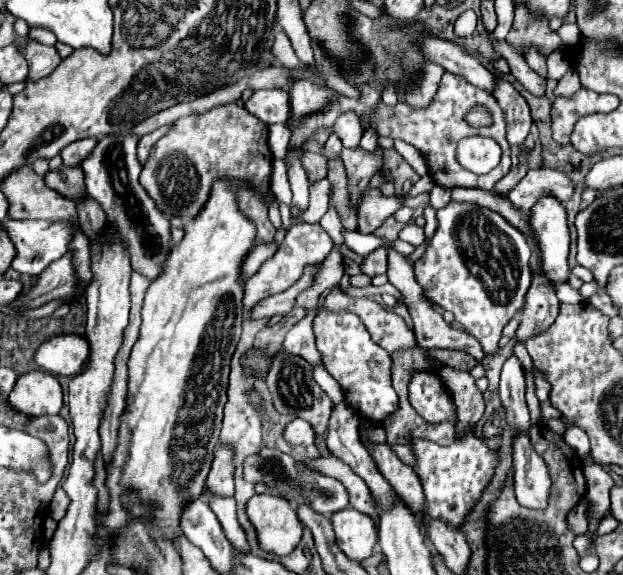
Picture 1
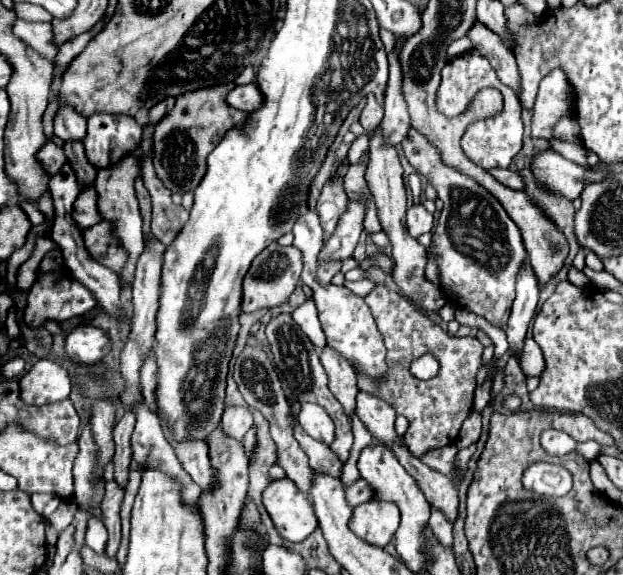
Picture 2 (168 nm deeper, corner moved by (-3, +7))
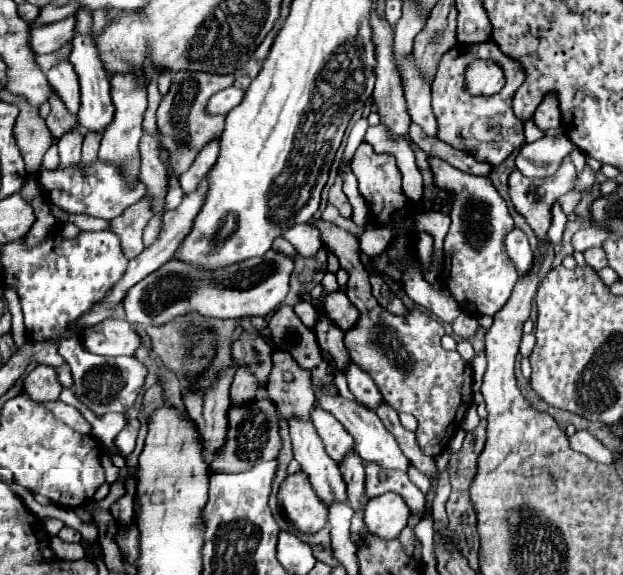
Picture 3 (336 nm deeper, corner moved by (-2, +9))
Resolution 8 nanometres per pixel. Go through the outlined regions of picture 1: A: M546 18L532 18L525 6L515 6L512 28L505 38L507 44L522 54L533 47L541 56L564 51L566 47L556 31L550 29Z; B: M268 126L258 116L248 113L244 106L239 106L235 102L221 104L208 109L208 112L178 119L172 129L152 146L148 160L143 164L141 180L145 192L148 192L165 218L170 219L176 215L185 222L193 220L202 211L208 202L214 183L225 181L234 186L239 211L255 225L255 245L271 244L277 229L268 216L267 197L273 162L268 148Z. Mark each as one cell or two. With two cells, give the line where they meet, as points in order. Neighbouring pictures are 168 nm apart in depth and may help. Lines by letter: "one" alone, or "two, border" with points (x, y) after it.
A: one
B: one

